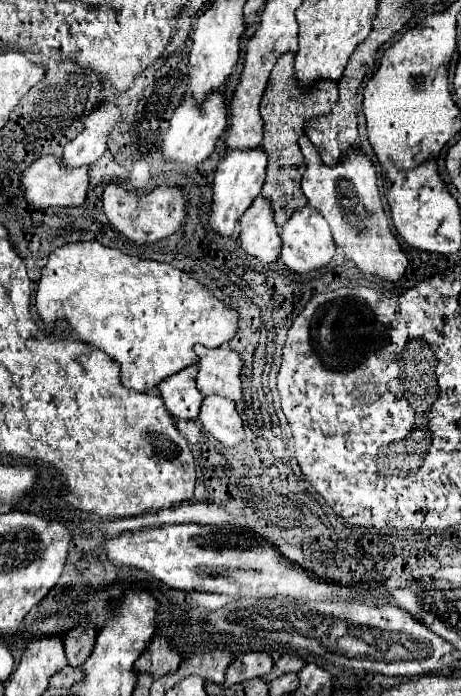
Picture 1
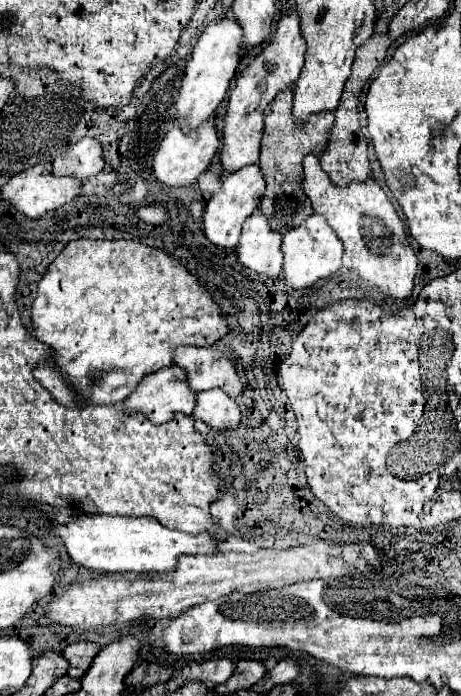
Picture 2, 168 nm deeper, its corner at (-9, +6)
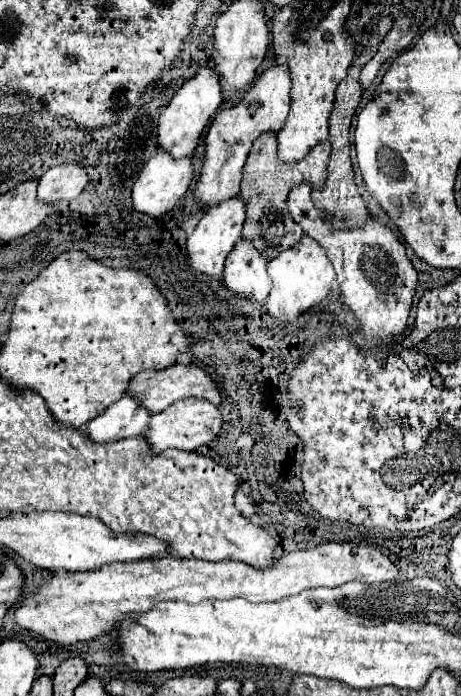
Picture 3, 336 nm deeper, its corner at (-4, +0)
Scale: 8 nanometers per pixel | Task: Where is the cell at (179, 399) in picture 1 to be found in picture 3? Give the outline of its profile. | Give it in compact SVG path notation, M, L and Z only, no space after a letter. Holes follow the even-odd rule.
M123 396L103 414L87 424L87 434L97 442L111 442L129 436L141 436L149 428L151 412L141 406L139 398Z

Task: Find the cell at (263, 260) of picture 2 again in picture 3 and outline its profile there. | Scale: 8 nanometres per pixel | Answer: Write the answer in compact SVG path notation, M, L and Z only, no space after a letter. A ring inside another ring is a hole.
M239 238L225 260L223 280L229 290L247 296L251 302L263 304L271 290L265 254L259 252L251 240Z

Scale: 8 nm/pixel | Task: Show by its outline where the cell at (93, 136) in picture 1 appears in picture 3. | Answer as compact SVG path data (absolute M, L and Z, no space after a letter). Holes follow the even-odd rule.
M63 162L63 164L49 168L39 178L37 196L45 202L71 200L83 192L87 182L89 182L89 176L83 166L75 162Z

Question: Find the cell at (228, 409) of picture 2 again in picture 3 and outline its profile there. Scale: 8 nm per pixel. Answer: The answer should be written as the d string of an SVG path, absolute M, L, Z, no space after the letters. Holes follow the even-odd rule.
M185 398L185 400L175 402L161 414L155 414L149 422L149 430L145 432L145 438L151 444L153 452L163 452L167 448L195 450L195 448L215 440L221 432L221 426L223 426L223 416L215 404L211 404L203 398Z

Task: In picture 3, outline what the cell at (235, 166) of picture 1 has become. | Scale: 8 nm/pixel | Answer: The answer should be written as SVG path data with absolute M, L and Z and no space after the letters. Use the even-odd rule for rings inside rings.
M241 196L217 202L213 206L209 206L209 210L203 214L203 218L197 222L195 230L187 236L187 252L189 252L189 262L193 268L211 274L211 276L221 276L223 274L223 264L225 258L229 254L229 250L233 250L235 242L241 236L241 228L245 222L245 202Z

